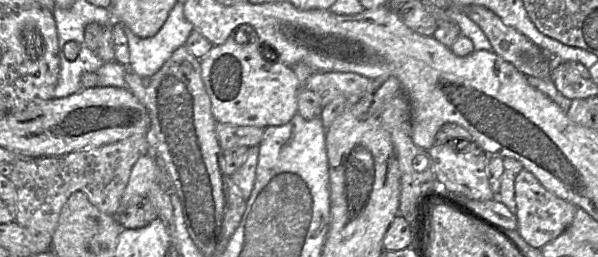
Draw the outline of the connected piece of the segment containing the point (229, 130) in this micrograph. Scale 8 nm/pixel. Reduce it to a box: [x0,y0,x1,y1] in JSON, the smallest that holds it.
[216,122,264,152]

